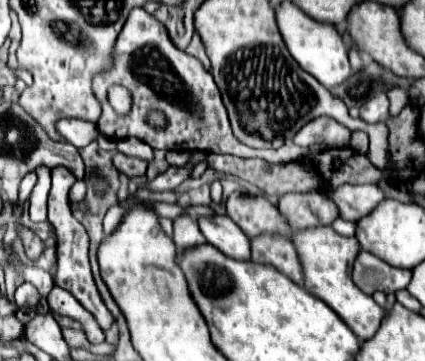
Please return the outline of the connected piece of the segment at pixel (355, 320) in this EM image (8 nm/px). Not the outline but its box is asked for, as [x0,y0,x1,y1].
[292,226,384,342]

